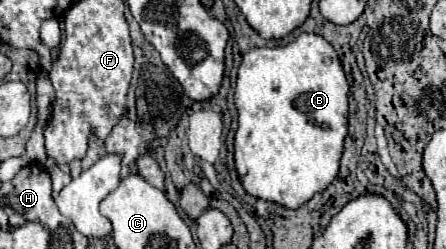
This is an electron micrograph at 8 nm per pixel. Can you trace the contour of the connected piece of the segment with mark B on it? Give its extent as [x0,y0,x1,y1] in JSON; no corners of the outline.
[234,33,348,209]

